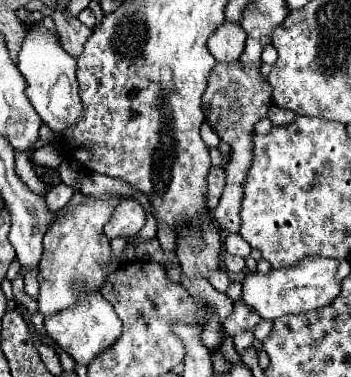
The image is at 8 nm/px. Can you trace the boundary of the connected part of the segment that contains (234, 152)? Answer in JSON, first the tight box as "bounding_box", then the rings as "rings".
{"bounding_box":[203,61,271,233],"rings":[[[239,61],[233,63],[217,63],[209,83],[207,91],[203,95],[203,113],[213,127],[213,131],[231,145],[231,161],[227,163],[227,181],[225,189],[221,195],[221,201],[217,209],[213,211],[215,221],[223,233],[237,233],[241,225],[239,209],[241,209],[241,199],[243,199],[243,177],[247,175],[247,169],[251,165],[251,139],[253,139],[253,125],[267,117],[267,111],[271,107],[271,89],[267,81],[259,75],[259,65],[245,67]]]}

